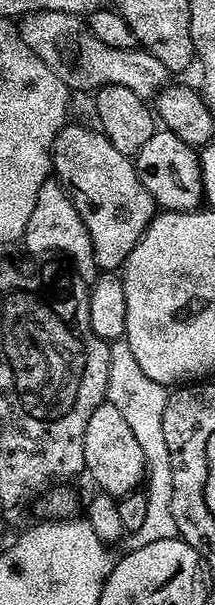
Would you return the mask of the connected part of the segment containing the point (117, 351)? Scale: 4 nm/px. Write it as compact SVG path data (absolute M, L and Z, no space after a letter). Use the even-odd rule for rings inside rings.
M122 337L110 342L109 383L107 384L106 400L108 404L115 406L125 423L132 428L133 435L136 436L137 443L141 446L142 454L145 455L147 467L145 475L145 492L147 494L145 523L141 523L141 527L137 527L126 534L125 542L127 541L126 548L128 550L140 549L142 545L148 545L149 543L157 543L157 539L179 537L177 522L173 520L173 471L171 470L171 456L169 455L169 447L166 446L164 433L164 413L168 392L166 386L157 383L156 380L149 379L141 371L141 367L138 366L137 359L134 358L133 351L130 350L126 338Z

